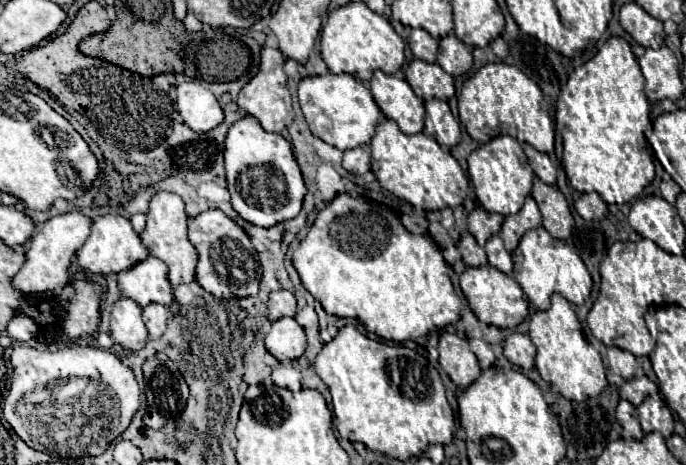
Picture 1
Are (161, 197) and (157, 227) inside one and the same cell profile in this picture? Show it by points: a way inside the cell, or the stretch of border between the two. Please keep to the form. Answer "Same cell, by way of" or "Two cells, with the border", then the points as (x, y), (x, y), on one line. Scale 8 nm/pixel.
Same cell, by way of (158, 227)

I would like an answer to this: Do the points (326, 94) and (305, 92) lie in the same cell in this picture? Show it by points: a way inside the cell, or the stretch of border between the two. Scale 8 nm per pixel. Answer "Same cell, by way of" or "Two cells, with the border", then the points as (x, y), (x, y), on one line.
Same cell, by way of (305, 90)

